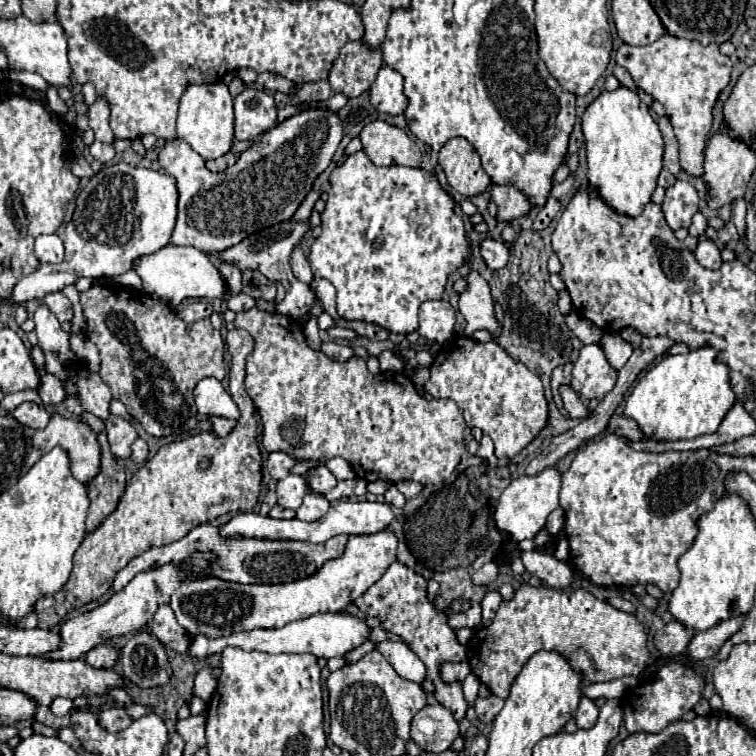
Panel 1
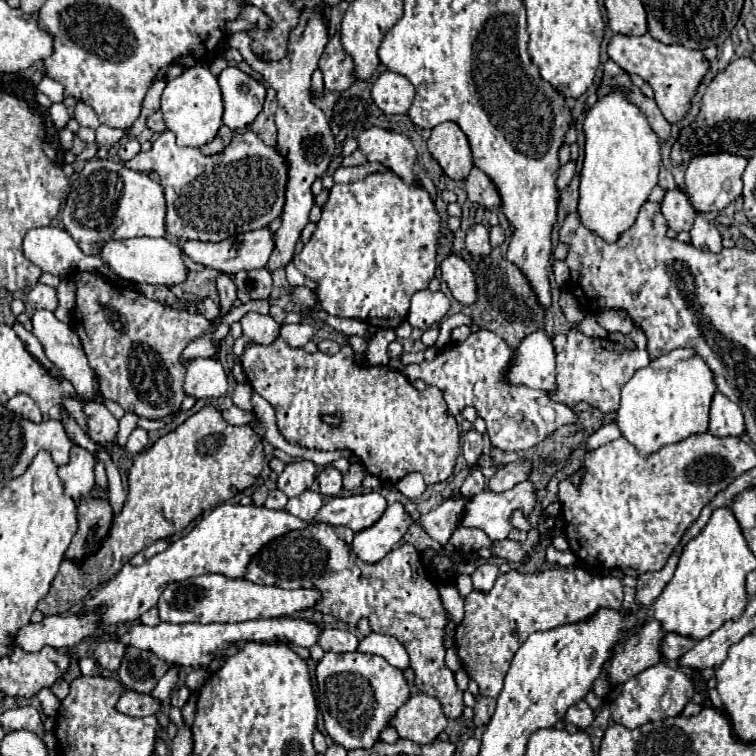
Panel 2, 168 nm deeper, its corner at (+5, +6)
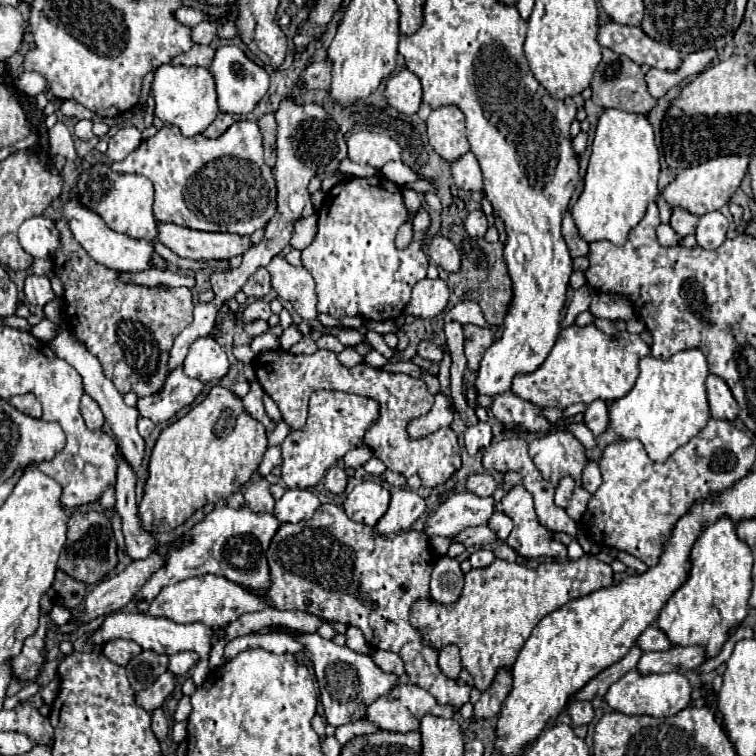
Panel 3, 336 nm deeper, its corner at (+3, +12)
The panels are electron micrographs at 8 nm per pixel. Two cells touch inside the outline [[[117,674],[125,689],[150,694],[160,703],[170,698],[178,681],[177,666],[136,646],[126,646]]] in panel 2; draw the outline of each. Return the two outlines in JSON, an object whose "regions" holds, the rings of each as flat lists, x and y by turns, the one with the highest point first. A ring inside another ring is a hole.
{"regions":[[[126,646,117,674,125,689,150,694,170,667,150,650]],[[171,665,168,672,164,674,163,678,156,684,155,688,152,689,150,696,155,698,157,702,166,701,170,698,171,693,176,689,178,681,178,667]]]}

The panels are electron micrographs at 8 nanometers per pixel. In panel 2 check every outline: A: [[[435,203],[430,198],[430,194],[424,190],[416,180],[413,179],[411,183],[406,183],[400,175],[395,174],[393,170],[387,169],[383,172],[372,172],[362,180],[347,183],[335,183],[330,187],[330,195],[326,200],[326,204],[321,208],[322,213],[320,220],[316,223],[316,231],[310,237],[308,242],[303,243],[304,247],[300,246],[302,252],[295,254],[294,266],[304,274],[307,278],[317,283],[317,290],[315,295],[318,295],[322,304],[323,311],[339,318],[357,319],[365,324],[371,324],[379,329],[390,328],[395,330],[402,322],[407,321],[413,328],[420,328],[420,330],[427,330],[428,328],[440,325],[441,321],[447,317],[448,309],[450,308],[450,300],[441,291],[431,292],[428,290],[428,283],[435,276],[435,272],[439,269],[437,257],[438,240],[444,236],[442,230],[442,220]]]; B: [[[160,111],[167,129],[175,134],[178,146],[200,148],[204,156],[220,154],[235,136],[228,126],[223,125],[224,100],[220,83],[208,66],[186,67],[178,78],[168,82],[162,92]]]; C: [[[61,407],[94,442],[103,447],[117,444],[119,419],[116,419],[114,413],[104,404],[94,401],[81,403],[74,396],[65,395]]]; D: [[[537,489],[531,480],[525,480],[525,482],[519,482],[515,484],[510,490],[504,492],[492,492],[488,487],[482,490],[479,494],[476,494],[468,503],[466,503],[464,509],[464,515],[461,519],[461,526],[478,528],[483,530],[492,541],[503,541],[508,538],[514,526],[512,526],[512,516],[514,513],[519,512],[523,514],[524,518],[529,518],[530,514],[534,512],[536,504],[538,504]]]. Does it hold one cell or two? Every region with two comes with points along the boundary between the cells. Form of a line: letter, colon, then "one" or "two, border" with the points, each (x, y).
A: two, border (427, 289), (420, 289), (411, 296), (406, 315), (407, 320)
B: two, border (222, 124), (215, 136), (200, 148)
C: two, border (83, 403), (82, 411), (85, 415), (89, 434)
D: one

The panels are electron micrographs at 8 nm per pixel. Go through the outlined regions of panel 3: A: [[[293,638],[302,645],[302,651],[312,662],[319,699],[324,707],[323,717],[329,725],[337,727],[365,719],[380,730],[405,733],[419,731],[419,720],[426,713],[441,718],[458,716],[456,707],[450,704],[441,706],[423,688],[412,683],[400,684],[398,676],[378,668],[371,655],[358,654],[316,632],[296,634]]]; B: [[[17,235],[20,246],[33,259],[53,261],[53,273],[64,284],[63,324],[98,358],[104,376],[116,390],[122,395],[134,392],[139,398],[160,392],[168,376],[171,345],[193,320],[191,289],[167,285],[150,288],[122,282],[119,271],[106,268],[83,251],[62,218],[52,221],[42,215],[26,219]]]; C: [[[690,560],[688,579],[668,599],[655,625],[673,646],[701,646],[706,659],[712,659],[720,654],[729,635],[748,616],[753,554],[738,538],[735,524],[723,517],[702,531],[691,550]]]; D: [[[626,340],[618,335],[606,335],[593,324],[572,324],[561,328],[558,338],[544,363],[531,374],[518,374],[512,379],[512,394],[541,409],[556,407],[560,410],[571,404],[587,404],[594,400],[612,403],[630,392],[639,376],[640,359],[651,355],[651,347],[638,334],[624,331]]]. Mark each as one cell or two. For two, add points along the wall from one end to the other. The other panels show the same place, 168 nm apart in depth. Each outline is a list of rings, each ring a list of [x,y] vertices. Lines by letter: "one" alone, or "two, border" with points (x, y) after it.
A: two, border (398, 683), (386, 693), (376, 697), (365, 707), (365, 718)
B: two, border (55, 221), (54, 226), (58, 232), (58, 245), (54, 250), (52, 259)
C: one
D: one

